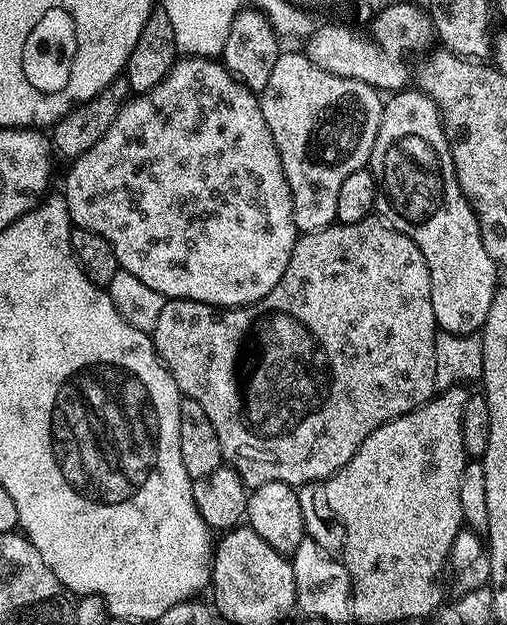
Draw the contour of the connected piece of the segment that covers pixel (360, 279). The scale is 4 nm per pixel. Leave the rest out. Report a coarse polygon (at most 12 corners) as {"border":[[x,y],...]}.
{"border":[[296,240],[155,353],[252,490],[322,482],[436,396],[425,255]]}

